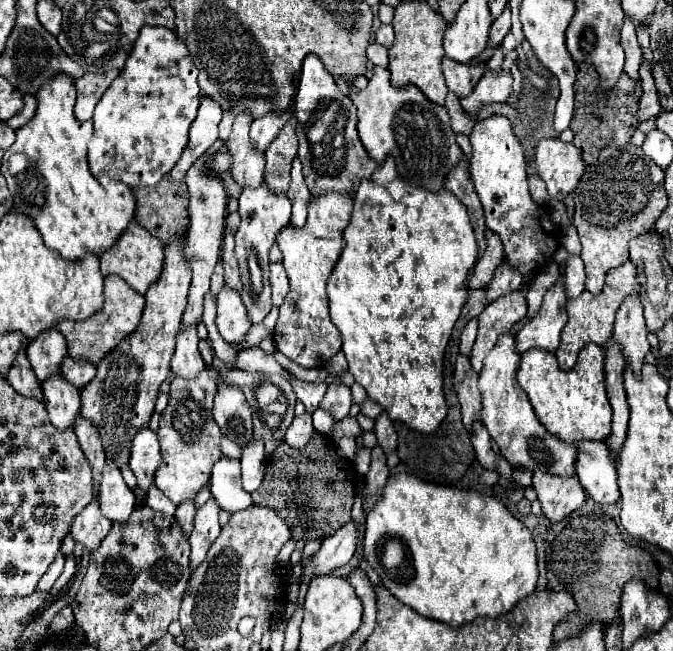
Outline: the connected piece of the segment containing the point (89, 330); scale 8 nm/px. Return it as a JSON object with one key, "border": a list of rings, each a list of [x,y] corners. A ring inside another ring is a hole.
{"border":[[[110,275],[104,281],[104,309],[98,311],[90,321],[62,321],[62,325],[56,325],[58,331],[66,337],[68,353],[74,361],[88,361],[92,365],[98,365],[106,353],[116,349],[126,337],[130,337],[142,317],[144,311],[144,297],[130,289],[118,275]]]}

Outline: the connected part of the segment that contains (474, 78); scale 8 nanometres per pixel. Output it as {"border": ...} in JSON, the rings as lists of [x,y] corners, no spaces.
{"border":[[[448,57],[442,61],[442,71],[444,71],[444,77],[446,77],[446,85],[460,99],[472,93],[474,85],[484,75],[484,69],[486,69],[486,63],[484,61],[476,63],[474,69],[470,65],[462,65],[462,63],[450,61]]]}

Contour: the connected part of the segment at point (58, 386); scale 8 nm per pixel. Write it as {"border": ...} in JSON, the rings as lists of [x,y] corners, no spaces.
{"border":[[[58,377],[58,381],[46,381],[42,391],[52,425],[60,431],[74,427],[80,413],[80,391],[74,389],[74,385],[70,385],[64,377]]]}

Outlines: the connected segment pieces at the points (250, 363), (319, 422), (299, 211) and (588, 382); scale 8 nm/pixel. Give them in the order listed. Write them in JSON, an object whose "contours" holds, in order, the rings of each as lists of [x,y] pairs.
{"contours":[[[[250,347],[250,349],[240,351],[238,369],[250,371],[250,373],[278,373],[278,375],[286,377],[288,381],[292,379],[292,375],[274,359],[274,355],[262,351],[260,347]]],[[[316,409],[316,411],[312,413],[312,417],[314,417],[314,427],[316,427],[316,431],[322,433],[322,435],[328,435],[328,433],[332,431],[332,427],[336,425],[334,419],[330,419],[330,413],[326,413],[326,411],[322,411],[322,409]]],[[[298,159],[292,165],[292,181],[290,181],[290,189],[288,189],[286,197],[292,203],[292,219],[290,219],[290,223],[294,227],[302,227],[306,223],[306,209],[308,209],[308,203],[310,203],[312,195],[310,195],[306,183],[304,183],[302,165],[300,165]]],[[[590,343],[582,349],[576,367],[570,371],[562,371],[554,353],[550,351],[532,349],[522,353],[516,373],[518,385],[526,391],[540,423],[558,439],[578,443],[582,439],[604,441],[604,437],[610,435],[612,407],[608,403],[604,385],[604,357],[604,347]]]]}

